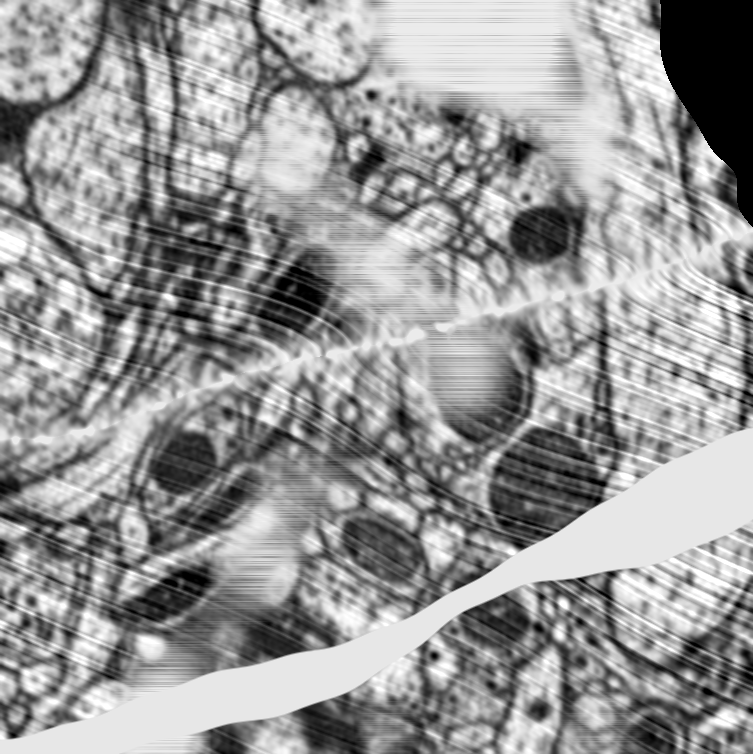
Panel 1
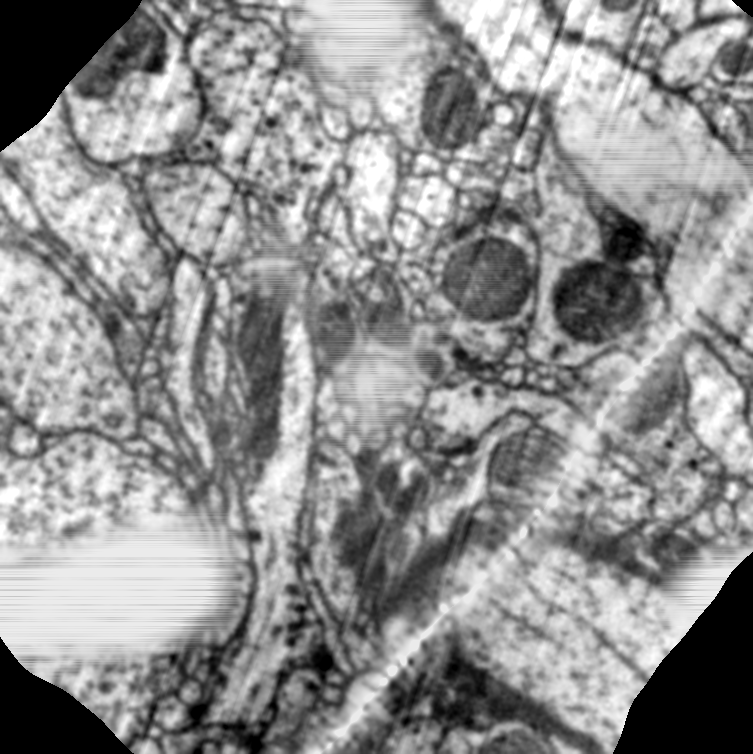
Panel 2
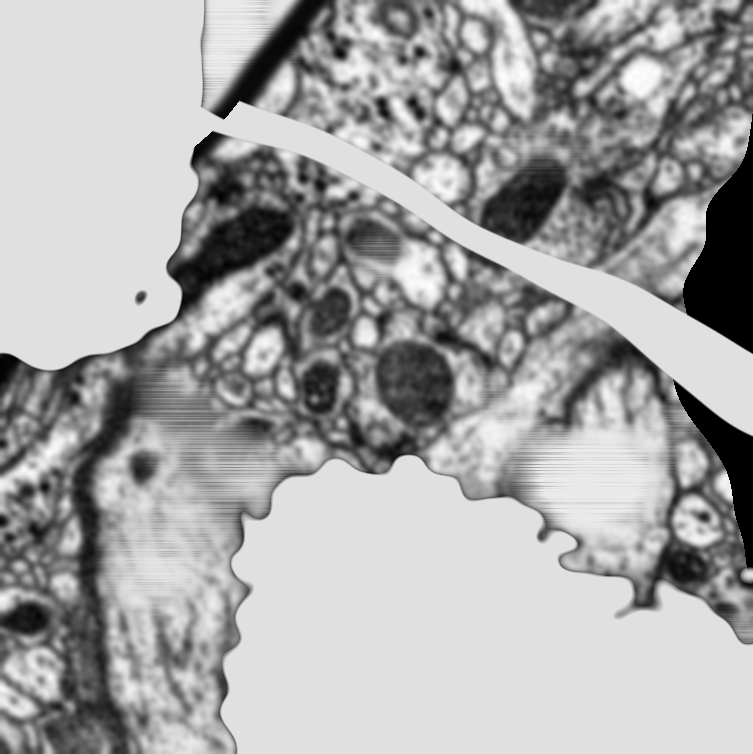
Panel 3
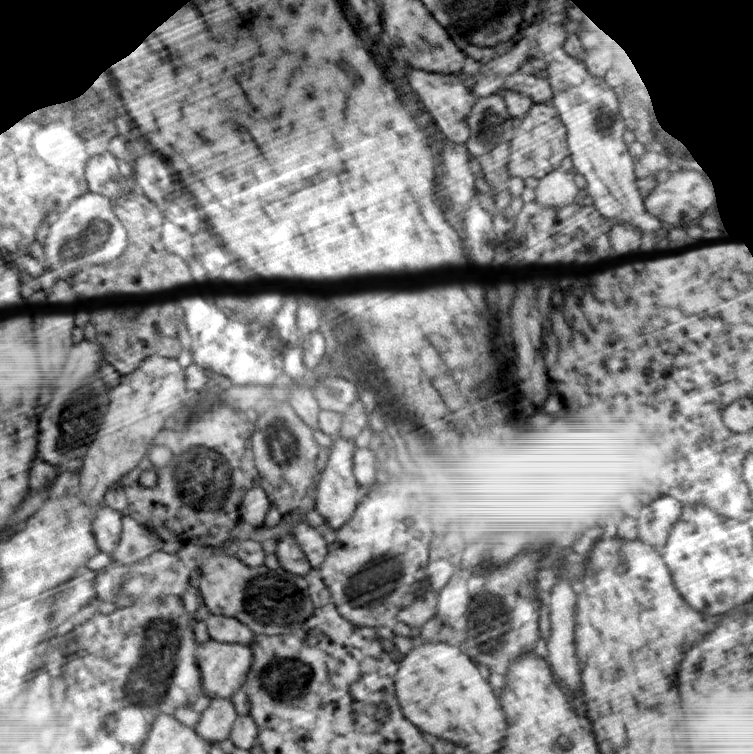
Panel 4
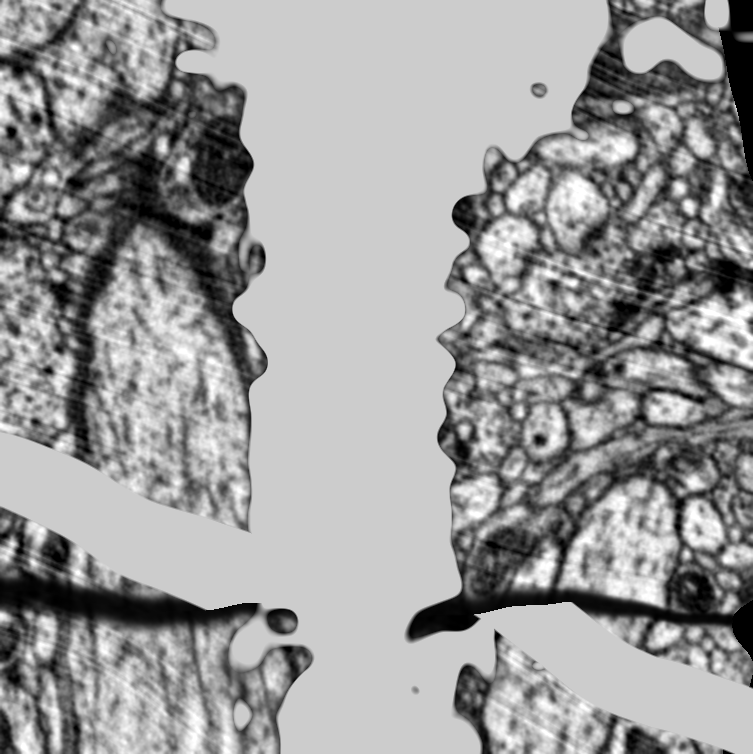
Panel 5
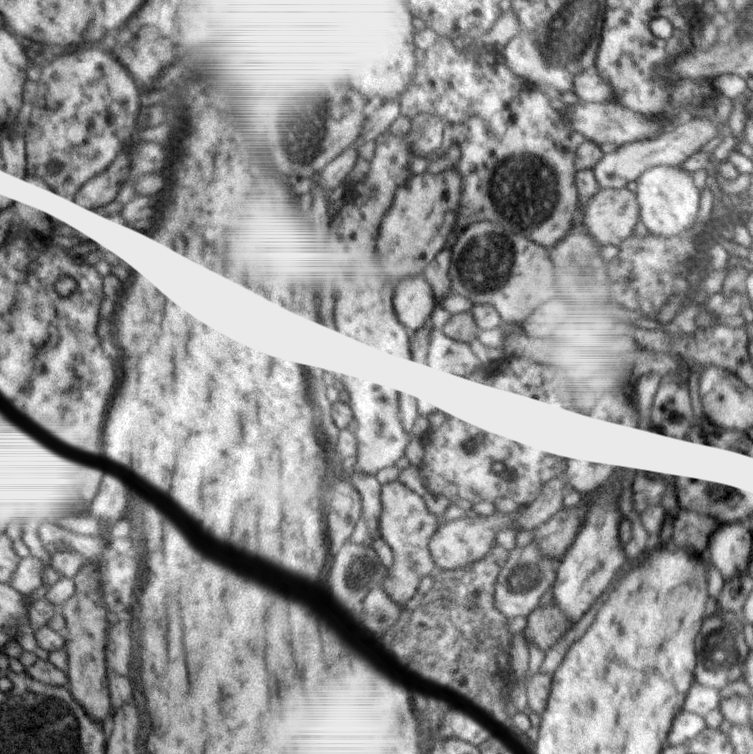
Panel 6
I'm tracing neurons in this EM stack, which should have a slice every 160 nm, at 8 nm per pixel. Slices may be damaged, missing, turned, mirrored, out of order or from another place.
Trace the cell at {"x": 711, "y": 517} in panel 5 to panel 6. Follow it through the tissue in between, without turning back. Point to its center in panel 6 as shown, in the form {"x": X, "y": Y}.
{"x": 730, "y": 548}

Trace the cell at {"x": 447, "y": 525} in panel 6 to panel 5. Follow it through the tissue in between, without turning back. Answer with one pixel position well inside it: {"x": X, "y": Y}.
{"x": 464, "y": 505}

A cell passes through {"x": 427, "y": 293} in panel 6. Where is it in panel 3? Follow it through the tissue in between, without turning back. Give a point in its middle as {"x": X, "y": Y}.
{"x": 271, "y": 344}

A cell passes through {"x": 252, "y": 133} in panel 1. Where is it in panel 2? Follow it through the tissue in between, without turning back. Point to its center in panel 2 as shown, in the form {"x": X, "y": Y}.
{"x": 193, "y": 292}

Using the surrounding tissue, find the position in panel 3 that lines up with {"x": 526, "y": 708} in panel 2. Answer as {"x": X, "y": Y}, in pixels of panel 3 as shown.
{"x": 126, "y": 717}

